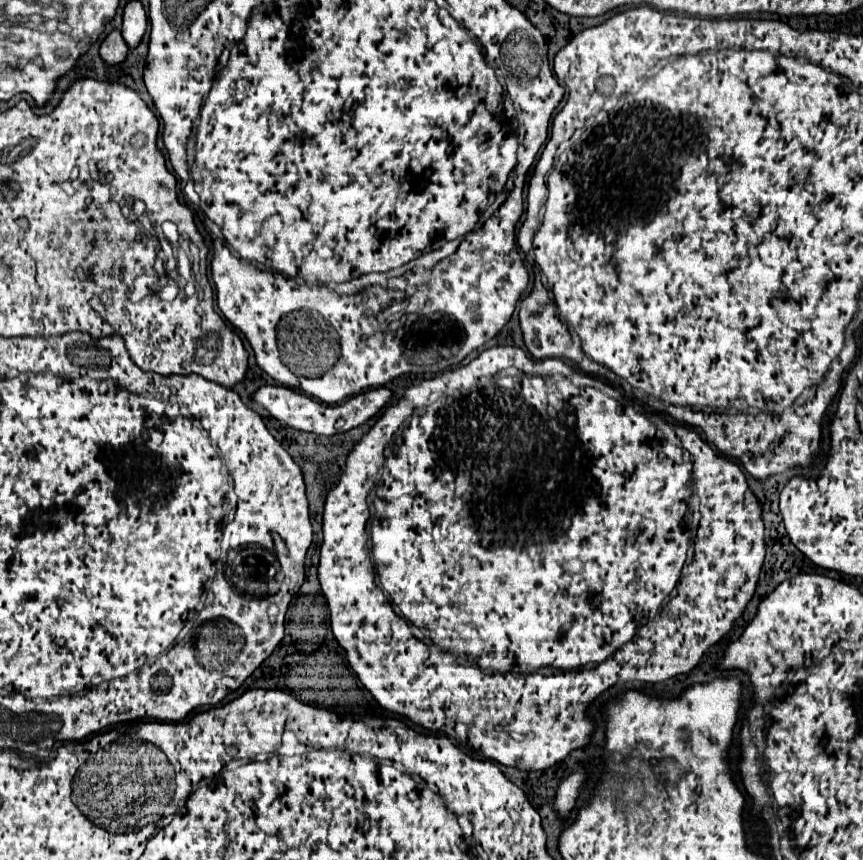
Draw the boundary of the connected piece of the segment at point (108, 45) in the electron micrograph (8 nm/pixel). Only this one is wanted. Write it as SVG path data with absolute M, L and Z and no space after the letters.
M118 30L110 32L108 38L100 46L100 58L108 66L116 66L116 64L122 64L126 60L126 56L128 56L128 46L126 46L122 34Z

